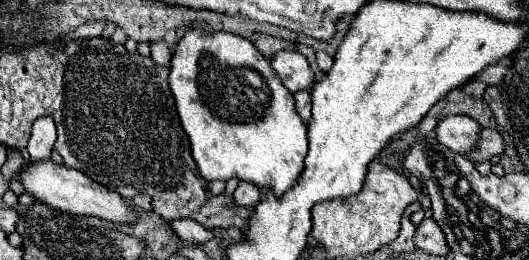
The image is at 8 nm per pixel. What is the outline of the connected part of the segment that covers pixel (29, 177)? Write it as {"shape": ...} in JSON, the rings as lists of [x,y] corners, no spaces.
{"shape":[[[41,160],[41,162],[27,162],[21,172],[19,172],[19,182],[23,184],[25,192],[31,194],[35,200],[61,210],[61,212],[69,212],[73,216],[95,216],[101,220],[109,220],[109,222],[133,222],[135,214],[131,208],[127,208],[125,200],[107,190],[105,186],[99,186],[97,182],[93,182],[91,178],[87,178],[85,174],[81,174],[79,170],[55,164],[53,160]]]}

